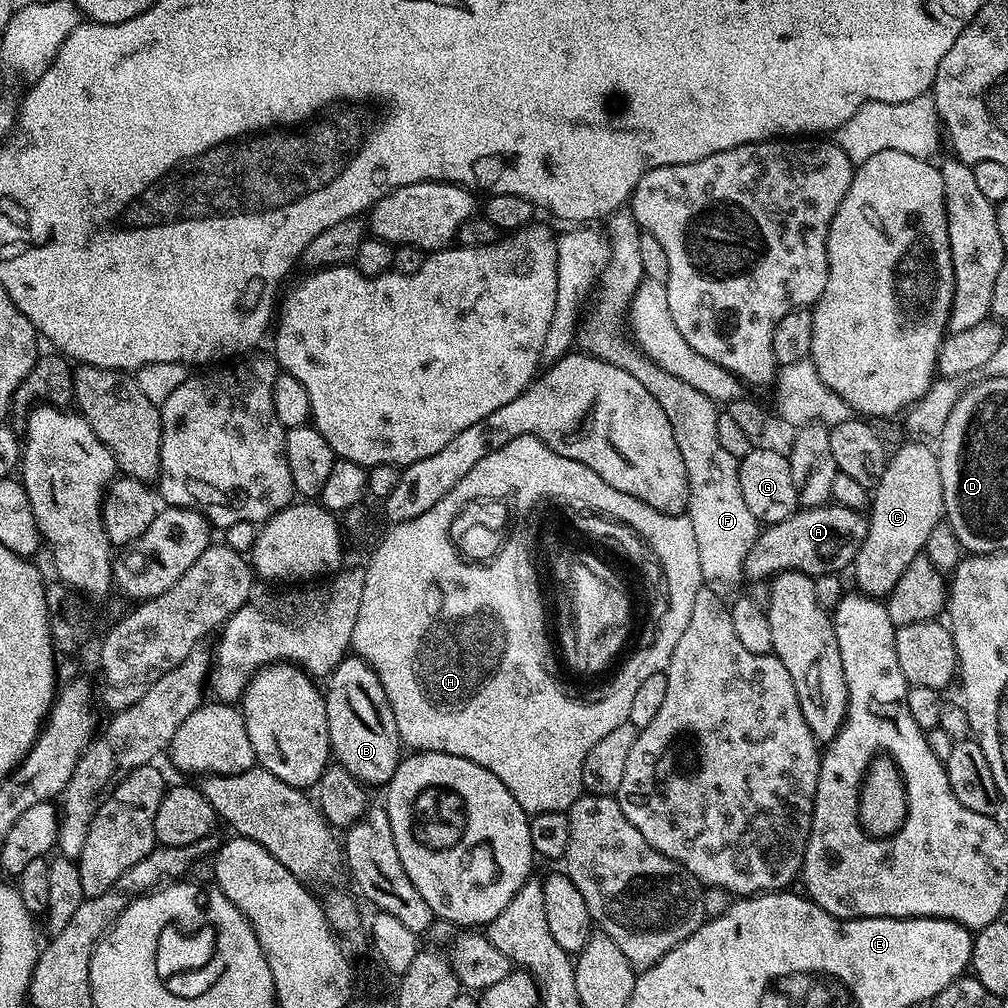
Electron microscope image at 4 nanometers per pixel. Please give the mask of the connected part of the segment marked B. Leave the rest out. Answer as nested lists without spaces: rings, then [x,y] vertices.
[[[349,654],[327,677],[326,684],[328,689],[325,687],[322,695],[326,702],[328,742],[335,763],[365,786],[388,785],[402,759],[402,745],[394,710],[390,710],[378,674],[374,674],[361,656]]]

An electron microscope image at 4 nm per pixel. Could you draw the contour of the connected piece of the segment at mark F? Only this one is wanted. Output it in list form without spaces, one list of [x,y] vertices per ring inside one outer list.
[[[624,210],[615,213],[607,224],[610,258],[594,292],[596,305],[589,316],[587,313],[579,329],[579,343],[584,343],[582,348],[585,353],[634,374],[634,378],[638,378],[638,382],[642,382],[642,386],[646,386],[646,390],[654,394],[654,402],[658,402],[658,406],[666,410],[666,418],[670,418],[670,426],[674,430],[674,442],[678,442],[678,450],[682,450],[682,458],[686,462],[689,486],[686,515],[694,525],[702,578],[710,590],[721,594],[732,591],[735,593],[735,588],[744,580],[744,559],[746,554],[750,554],[750,546],[754,546],[758,535],[758,521],[754,514],[750,514],[750,509],[742,499],[742,486],[738,486],[740,461],[718,442],[720,412],[716,401],[706,398],[702,390],[686,386],[682,378],[674,378],[669,372],[661,370],[633,347],[631,339],[626,336],[624,339],[619,332],[620,324],[622,328],[627,308],[632,302],[632,295],[638,290],[641,280],[645,279],[642,257],[638,254],[642,229],[635,218]]]

